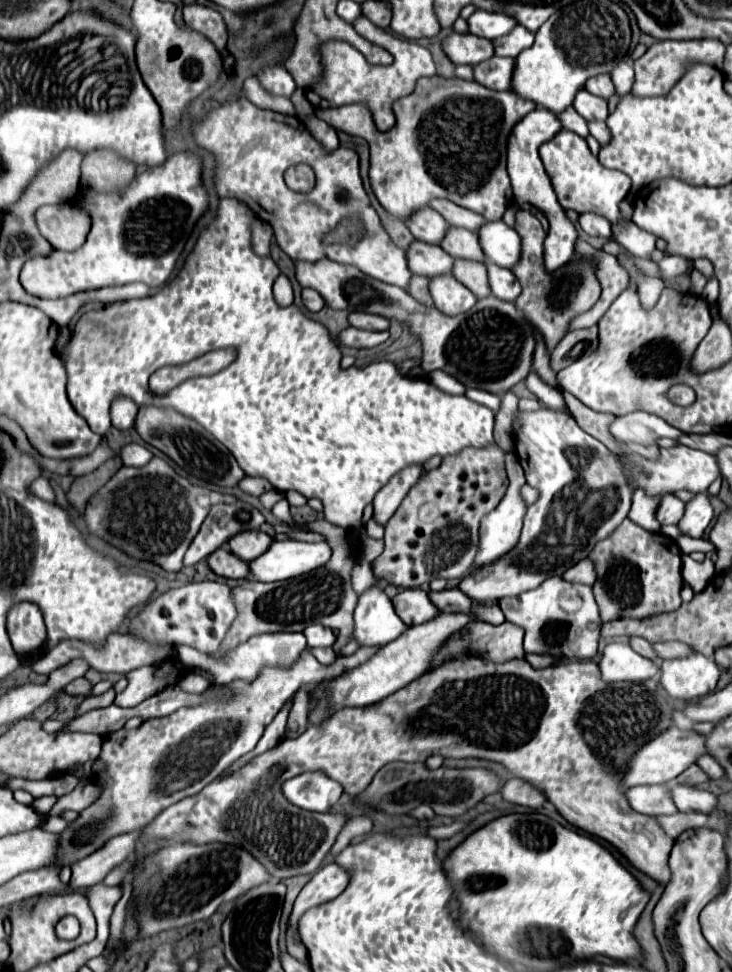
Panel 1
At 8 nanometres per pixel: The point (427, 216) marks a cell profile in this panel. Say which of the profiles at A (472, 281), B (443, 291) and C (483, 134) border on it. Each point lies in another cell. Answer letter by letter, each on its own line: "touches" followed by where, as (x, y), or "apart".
A: apart
B: apart
C: touches (415, 211)

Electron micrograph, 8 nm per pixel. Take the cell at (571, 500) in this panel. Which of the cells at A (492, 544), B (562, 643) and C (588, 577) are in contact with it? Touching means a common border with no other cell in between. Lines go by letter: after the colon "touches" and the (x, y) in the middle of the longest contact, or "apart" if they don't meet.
A: touches (510, 548)
B: touches (529, 589)
C: touches (574, 564)

